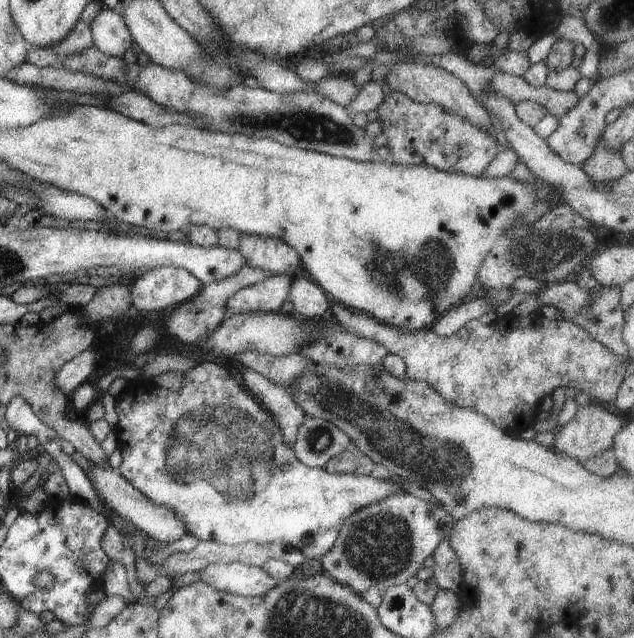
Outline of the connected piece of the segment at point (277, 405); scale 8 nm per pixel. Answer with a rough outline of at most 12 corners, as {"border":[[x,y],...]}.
{"border":[[241,367],[245,387],[294,447],[305,412],[288,390]]}

